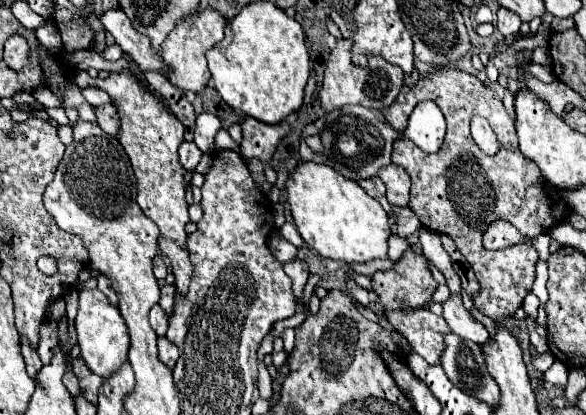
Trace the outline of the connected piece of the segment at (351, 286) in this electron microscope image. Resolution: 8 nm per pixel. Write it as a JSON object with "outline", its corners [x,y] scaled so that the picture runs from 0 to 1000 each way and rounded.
{"outline":[[[592,672],[592,696],[596,696],[596,706],[616,730],[616,735],[630,735],[633,730],[633,720],[630,720],[630,706],[619,696],[619,692],[613,692],[602,672]]]}

